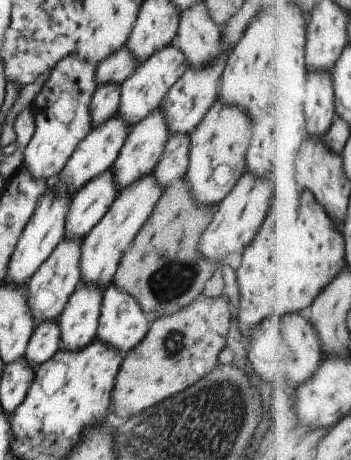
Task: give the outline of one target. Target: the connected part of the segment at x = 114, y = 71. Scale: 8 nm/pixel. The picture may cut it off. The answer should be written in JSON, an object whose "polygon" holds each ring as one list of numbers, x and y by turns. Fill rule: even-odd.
{"polygon":[[122,45,116,52,109,54,98,62,95,77,97,86,102,83,118,83,121,82,135,71,140,64,137,58]]}

